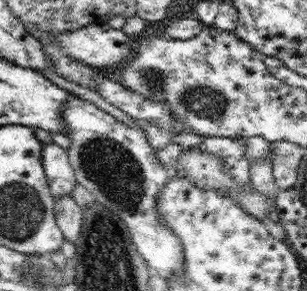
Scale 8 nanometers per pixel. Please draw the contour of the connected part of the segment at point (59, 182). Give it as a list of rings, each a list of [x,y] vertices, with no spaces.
[[[42,142],[42,166],[52,194],[55,197],[71,196],[77,180],[66,150],[54,142]]]

